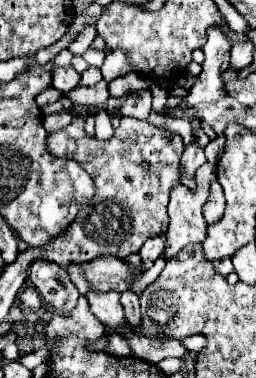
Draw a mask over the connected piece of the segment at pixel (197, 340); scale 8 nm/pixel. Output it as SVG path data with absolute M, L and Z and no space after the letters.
M194 335L185 338L181 344L191 352L199 352L207 343L207 339L204 335Z

